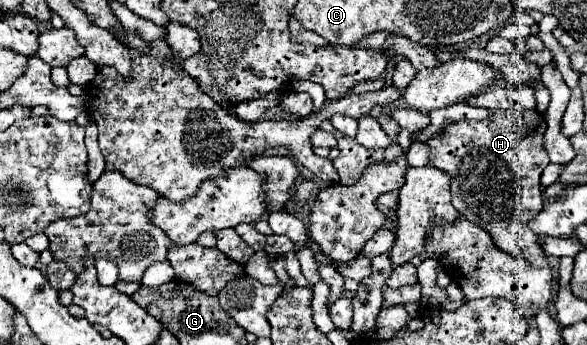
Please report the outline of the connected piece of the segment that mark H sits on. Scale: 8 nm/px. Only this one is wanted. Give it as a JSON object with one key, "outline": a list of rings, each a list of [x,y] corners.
{"outline":[[[492,110],[492,114],[484,120],[460,120],[452,122],[438,138],[430,138],[426,144],[430,148],[430,166],[444,170],[450,178],[452,206],[460,212],[462,218],[482,226],[494,240],[494,244],[510,254],[520,254],[520,258],[528,258],[532,264],[550,266],[540,244],[536,242],[536,234],[528,228],[528,222],[542,210],[542,190],[540,190],[540,174],[548,164],[548,154],[544,148],[544,132],[546,122],[544,116],[536,110]]]}

